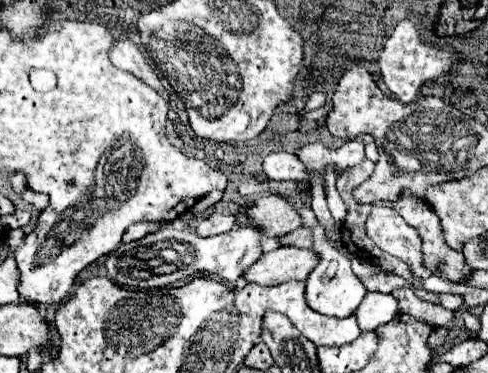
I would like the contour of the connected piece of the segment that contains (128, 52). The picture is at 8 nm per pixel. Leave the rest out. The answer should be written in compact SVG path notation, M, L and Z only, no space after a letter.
M118 39L116 45L114 45L114 49L110 51L110 59L112 59L112 63L114 63L118 69L136 73L136 77L138 77L140 81L144 81L146 85L150 85L152 89L156 89L156 91L168 101L168 105L176 111L176 103L174 103L174 101L170 99L170 95L166 93L158 71L148 63L148 59L142 55L142 51L138 49L138 45L134 45L132 41L122 41L122 39Z

